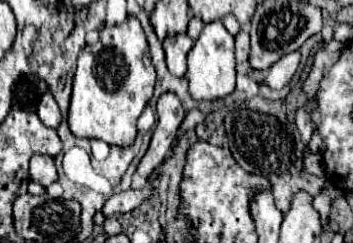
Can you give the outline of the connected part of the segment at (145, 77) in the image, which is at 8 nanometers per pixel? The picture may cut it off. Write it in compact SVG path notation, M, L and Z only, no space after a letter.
M127 16L123 24L103 26L99 30L99 42L93 46L85 46L79 52L77 72L73 78L73 94L69 108L69 128L79 138L99 138L109 146L131 146L137 136L137 118L147 106L155 86L155 66L149 60L147 38L137 22L137 18Z

